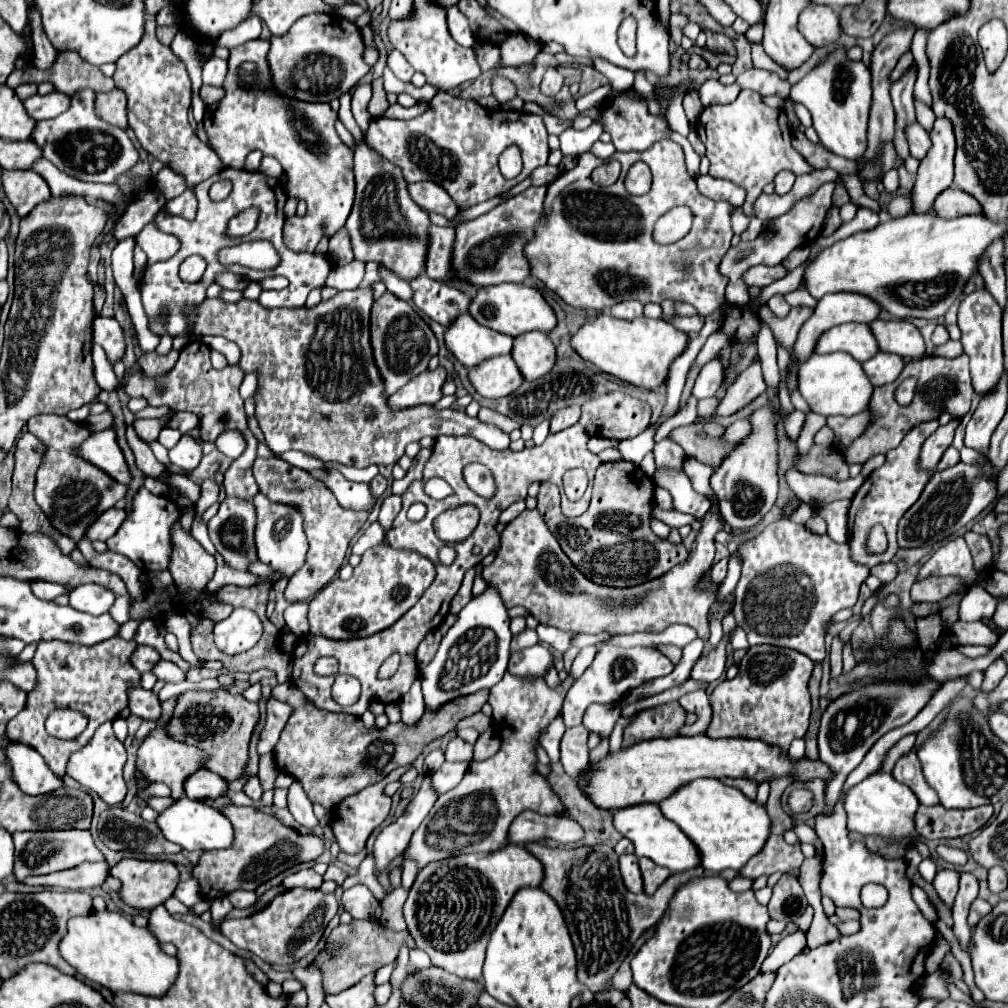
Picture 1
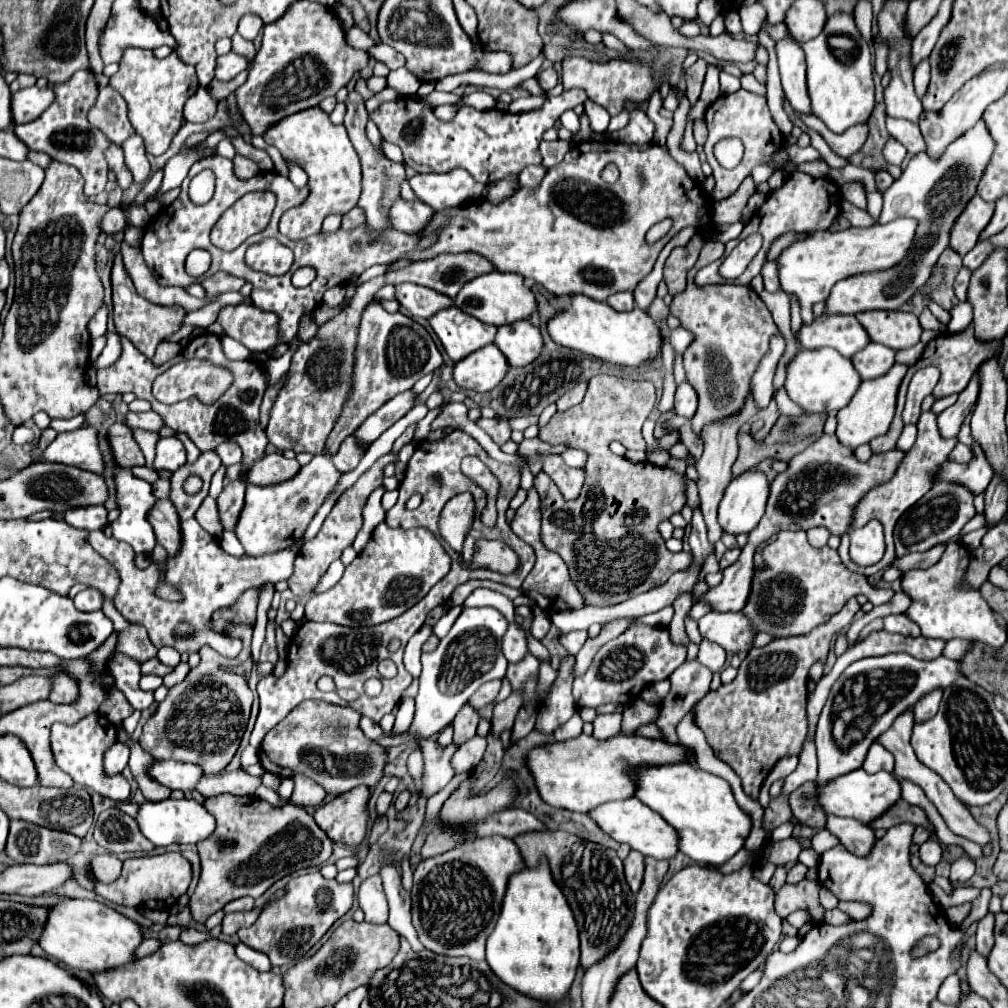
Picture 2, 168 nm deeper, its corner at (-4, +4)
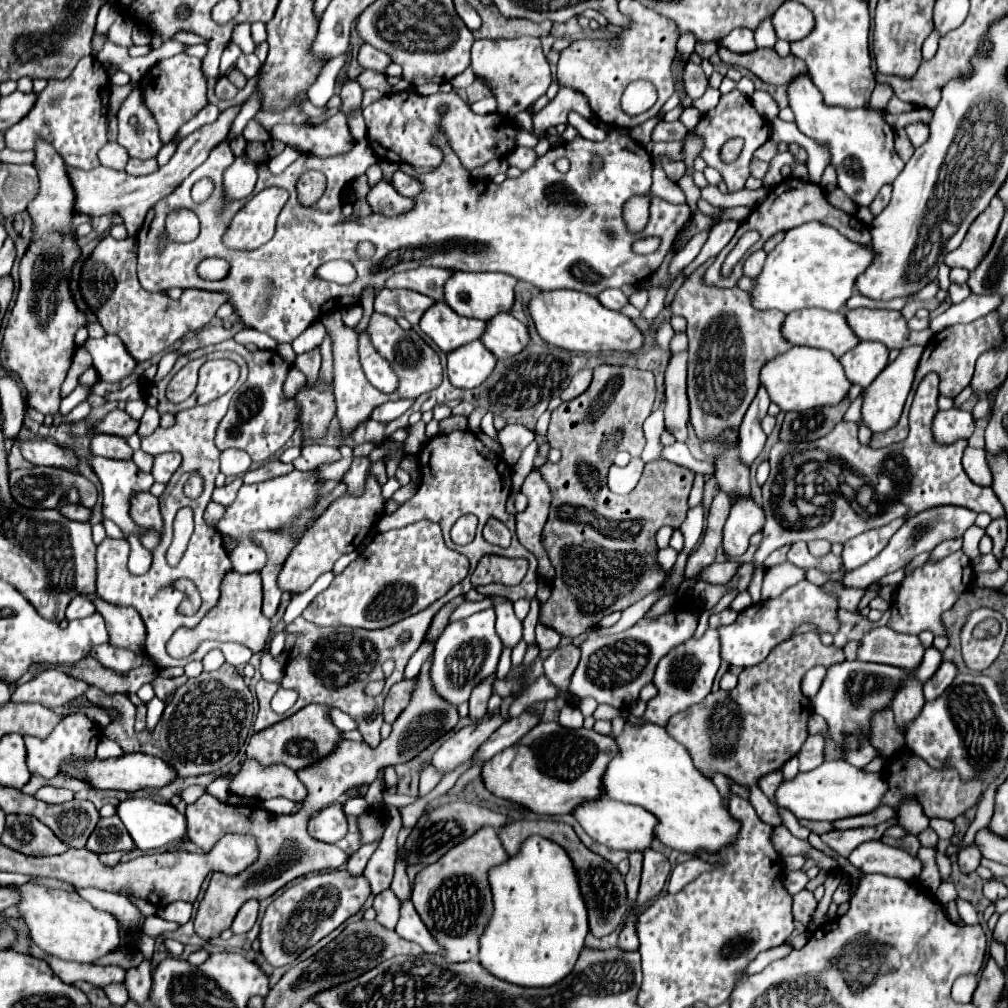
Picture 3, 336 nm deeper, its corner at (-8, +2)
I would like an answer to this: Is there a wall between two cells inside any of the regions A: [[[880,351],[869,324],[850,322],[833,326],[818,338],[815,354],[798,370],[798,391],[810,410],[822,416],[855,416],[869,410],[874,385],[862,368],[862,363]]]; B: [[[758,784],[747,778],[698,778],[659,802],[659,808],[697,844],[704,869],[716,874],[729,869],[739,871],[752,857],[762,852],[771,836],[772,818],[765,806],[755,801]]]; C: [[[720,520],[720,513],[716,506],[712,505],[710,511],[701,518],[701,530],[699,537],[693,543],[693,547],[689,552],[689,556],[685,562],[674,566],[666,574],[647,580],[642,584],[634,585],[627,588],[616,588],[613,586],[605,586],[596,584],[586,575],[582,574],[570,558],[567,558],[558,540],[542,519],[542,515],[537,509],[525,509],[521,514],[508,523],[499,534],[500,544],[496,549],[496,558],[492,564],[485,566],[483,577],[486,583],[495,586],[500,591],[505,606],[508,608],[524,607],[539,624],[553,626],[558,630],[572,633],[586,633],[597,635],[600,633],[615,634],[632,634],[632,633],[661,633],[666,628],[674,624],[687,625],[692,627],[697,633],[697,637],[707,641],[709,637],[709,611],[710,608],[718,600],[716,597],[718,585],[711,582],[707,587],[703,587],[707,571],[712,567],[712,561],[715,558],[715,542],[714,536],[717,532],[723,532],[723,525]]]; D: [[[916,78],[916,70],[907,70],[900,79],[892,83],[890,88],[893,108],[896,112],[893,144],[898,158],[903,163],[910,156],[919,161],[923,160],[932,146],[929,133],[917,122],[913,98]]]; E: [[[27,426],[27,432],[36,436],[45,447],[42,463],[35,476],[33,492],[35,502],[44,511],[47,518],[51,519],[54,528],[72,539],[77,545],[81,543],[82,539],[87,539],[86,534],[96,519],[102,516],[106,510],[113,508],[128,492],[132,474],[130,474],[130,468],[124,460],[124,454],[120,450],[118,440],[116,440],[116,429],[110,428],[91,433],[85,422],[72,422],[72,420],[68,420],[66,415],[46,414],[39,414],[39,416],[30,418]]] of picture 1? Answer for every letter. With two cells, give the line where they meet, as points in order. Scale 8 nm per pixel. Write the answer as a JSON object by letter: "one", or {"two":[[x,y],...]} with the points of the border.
{"A":{"two":[[815,353],[823,354],[840,350],[845,351],[861,363]]},"B":{"two":[[720,780],[727,785],[736,787],[754,800]]},"C":"one","D":{"two":[[916,120],[906,130],[906,141],[911,155]]},"E":{"two":[[91,433],[76,451],[120,483],[127,485]]}}

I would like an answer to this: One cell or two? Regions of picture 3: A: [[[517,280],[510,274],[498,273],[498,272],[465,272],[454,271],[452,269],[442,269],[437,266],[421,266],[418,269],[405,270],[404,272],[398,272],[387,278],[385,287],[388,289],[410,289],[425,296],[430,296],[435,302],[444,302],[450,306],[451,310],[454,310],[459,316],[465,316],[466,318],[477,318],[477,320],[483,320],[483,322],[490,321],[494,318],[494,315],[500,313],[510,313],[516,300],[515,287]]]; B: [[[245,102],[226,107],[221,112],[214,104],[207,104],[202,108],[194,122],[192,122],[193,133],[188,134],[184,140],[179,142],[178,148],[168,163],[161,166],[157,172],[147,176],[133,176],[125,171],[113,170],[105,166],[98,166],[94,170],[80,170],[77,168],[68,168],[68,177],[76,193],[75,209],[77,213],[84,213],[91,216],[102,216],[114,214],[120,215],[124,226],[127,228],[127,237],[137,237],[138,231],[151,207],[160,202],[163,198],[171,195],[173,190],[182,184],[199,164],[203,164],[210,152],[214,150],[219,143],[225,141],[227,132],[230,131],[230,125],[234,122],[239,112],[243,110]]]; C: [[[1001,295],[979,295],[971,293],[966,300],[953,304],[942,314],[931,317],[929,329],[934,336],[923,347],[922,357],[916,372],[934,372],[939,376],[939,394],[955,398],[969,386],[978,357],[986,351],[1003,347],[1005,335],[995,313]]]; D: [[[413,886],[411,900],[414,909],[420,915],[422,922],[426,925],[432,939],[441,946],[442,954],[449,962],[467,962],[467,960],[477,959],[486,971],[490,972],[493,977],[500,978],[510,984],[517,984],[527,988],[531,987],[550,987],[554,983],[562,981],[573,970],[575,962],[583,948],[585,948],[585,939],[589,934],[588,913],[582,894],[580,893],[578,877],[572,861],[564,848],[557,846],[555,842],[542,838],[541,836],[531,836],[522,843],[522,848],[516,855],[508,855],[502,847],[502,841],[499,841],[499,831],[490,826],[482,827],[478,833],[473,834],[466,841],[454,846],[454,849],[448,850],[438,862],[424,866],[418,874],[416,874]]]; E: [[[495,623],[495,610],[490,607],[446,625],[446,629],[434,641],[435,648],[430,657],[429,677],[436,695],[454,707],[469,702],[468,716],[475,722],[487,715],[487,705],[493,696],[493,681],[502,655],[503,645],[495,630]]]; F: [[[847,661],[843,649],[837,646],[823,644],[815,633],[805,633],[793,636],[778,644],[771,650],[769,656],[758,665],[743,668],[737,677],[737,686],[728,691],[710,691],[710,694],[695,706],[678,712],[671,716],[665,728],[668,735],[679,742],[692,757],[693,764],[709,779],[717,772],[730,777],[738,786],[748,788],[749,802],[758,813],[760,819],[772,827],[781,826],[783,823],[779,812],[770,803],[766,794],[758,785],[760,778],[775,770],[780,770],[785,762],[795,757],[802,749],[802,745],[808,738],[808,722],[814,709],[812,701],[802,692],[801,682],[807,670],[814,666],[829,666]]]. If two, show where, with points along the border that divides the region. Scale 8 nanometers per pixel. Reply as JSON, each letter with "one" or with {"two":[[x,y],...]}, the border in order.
{"A":{"two":[[455,272],[446,280],[442,287],[442,294],[445,300]]},"B":{"two":[[221,112],[209,124],[202,125],[194,130]]},"C":{"two":[[994,311],[990,311],[972,321],[949,325],[935,333]]},"D":{"two":[[510,857],[488,871],[493,912],[486,929],[479,937],[477,958]]},"E":{"two":[[494,677],[490,676],[481,681],[470,692],[469,701]]},"F":"one"}

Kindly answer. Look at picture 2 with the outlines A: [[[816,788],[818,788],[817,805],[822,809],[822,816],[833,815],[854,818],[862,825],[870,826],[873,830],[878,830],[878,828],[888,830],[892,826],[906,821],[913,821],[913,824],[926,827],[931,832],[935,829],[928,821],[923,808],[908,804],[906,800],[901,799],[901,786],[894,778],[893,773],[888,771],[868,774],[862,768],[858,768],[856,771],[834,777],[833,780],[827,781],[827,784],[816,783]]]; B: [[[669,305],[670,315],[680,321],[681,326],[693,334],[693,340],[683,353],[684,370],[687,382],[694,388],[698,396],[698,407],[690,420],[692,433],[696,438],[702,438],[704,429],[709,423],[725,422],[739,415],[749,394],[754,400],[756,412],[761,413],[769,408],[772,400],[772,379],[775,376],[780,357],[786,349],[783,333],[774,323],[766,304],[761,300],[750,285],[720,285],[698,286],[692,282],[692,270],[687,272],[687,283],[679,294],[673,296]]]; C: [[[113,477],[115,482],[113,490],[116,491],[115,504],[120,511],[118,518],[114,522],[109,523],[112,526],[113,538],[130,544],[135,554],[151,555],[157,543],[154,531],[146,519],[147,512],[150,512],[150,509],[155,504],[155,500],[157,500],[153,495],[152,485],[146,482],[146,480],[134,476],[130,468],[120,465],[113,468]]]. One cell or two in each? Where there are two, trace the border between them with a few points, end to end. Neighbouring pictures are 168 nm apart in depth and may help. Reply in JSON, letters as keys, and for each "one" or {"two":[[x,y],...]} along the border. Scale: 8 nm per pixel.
{"A":{"two":[[901,799],[898,799],[867,825]]},"B":{"two":[[780,332],[770,339],[768,349],[750,376],[748,383],[750,393]]},"C":"one"}

